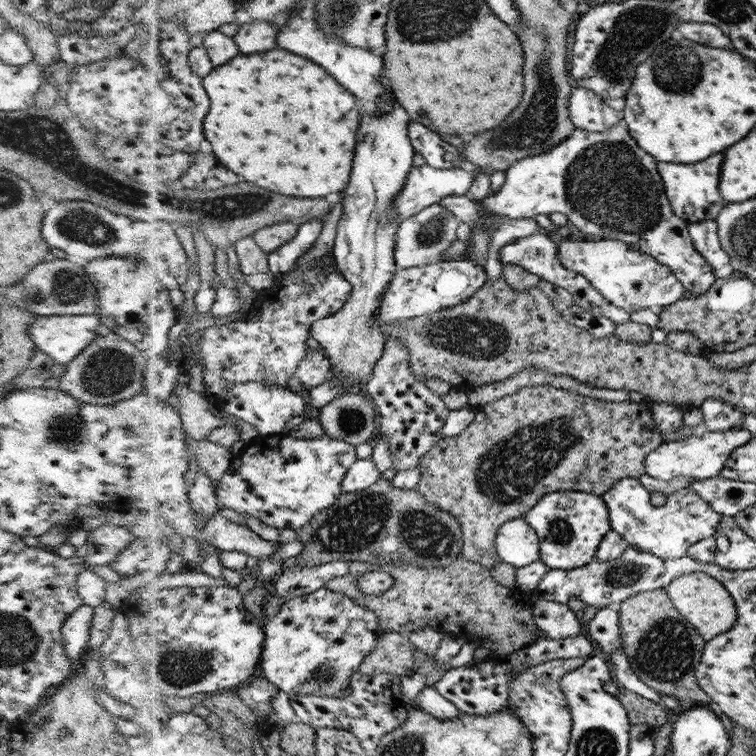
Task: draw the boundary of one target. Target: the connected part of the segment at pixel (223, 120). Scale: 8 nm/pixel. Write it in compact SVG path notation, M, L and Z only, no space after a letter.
M272 50L264 54L248 54L219 66L205 79L212 98L212 112L206 118L208 146L226 166L246 176L250 182L268 190L288 194L323 198L348 189L355 170L358 134L364 114L359 98L348 87L310 58L290 50Z

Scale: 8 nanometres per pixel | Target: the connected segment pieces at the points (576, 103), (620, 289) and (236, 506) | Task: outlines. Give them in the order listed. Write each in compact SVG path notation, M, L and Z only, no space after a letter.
M577 86L572 90L571 119L575 128L587 132L605 132L613 124L623 122L622 115L594 91Z
M571 231L557 238L559 264L582 274L610 304L632 314L642 308L668 306L684 296L686 287L676 278L671 268L659 263L651 255L643 254L628 243L612 239L594 239L578 236Z
M288 433L270 435L263 445L249 443L242 454L235 456L219 485L219 500L241 515L252 514L270 526L299 531L322 511L336 505L345 492L344 481L348 473L359 459L357 446L339 438L326 436L308 440L294 438Z

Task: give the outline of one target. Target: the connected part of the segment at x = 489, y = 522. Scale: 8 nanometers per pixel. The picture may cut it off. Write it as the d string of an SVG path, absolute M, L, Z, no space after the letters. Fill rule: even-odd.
M536 385L521 388L514 394L503 397L501 400L492 402L491 404L472 406L476 411L474 420L456 436L442 437L434 446L428 450L428 454L424 454L419 462L419 468L422 472L422 477L418 481L418 486L415 488L420 494L438 506L440 510L447 511L448 514L455 515L459 519L460 526L464 532L464 548L461 556L466 559L471 559L472 562L478 562L480 566L486 566L488 570L493 570L494 566L501 561L499 553L495 548L495 538L498 536L500 525L505 522L514 520L514 518L524 518L526 514L534 508L535 504L548 493L556 491L580 491L589 492L597 495L603 495L616 481L626 477L639 478L644 472L644 458L652 450L659 448L662 444L662 438L656 436L656 424L654 424L654 416L650 416L650 410L641 404L634 404L632 401L625 402L607 402L602 399L592 399L588 395L578 394L574 391L563 390L560 387L552 385Z

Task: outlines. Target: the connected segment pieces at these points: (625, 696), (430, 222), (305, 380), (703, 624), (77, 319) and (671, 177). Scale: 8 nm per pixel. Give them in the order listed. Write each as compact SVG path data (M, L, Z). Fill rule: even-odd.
M620 688L619 692L616 698L627 707L633 725L649 724L658 729L666 722L673 721L676 715L661 702L652 701L624 688Z
M432 204L419 213L400 222L396 233L396 265L401 269L438 263L443 260L443 253L456 240L458 219L450 209L440 204Z
M323 348L310 350L306 360L302 361L297 372L304 387L320 387L333 376L331 357L326 356Z
M704 572L684 574L680 578L675 578L664 589L670 595L671 602L679 614L682 614L688 623L695 627L705 642L712 640L718 634L727 633L738 621L738 608L735 606L735 600L732 599L730 591L712 575L704 574Z
M62 315L62 316L36 316L28 326L28 335L40 350L52 357L56 363L67 365L72 362L96 336L100 334L102 324L100 315Z
M716 154L716 156L706 158L704 162L696 162L696 164L658 162L659 174L662 176L663 186L671 207L675 214L685 219L688 224L704 220L716 220L720 210L727 206L727 200L718 190L720 164L722 164L722 154Z

